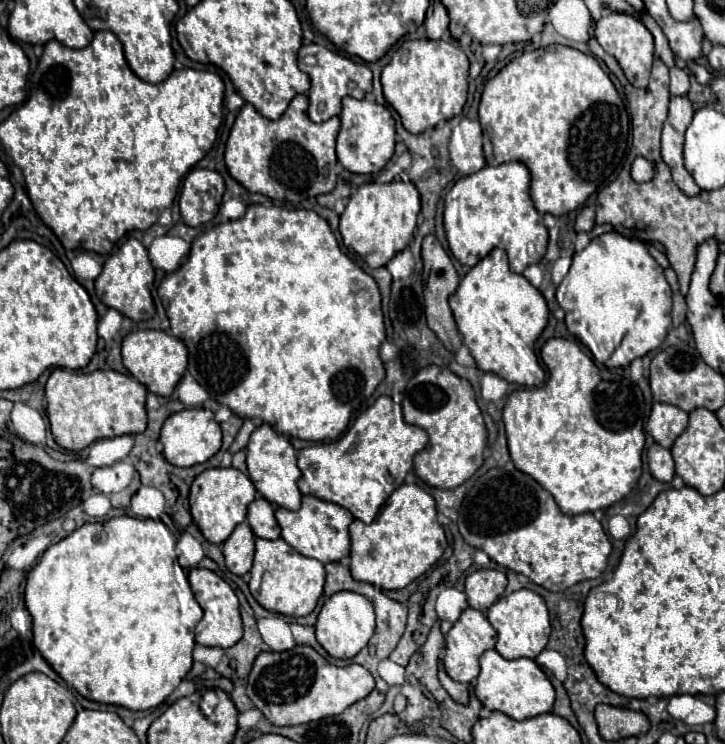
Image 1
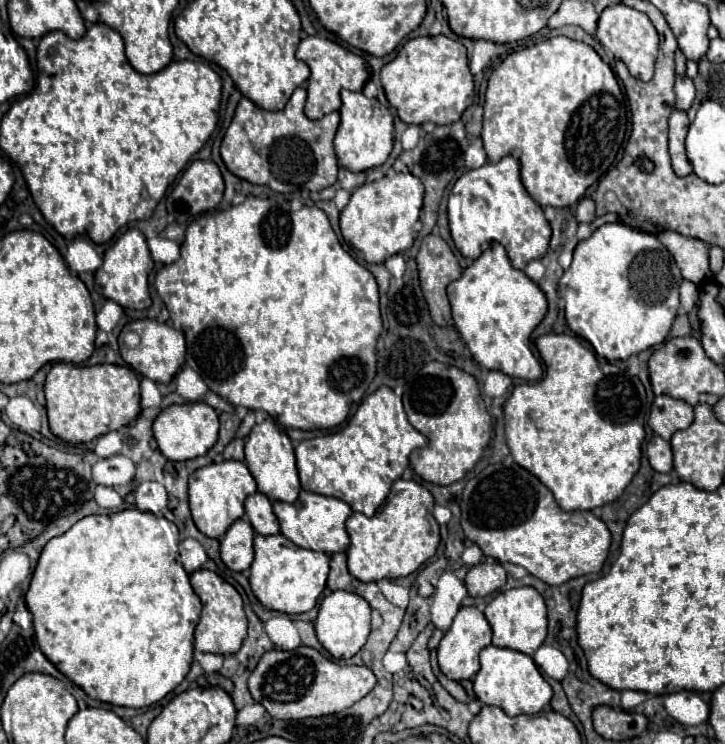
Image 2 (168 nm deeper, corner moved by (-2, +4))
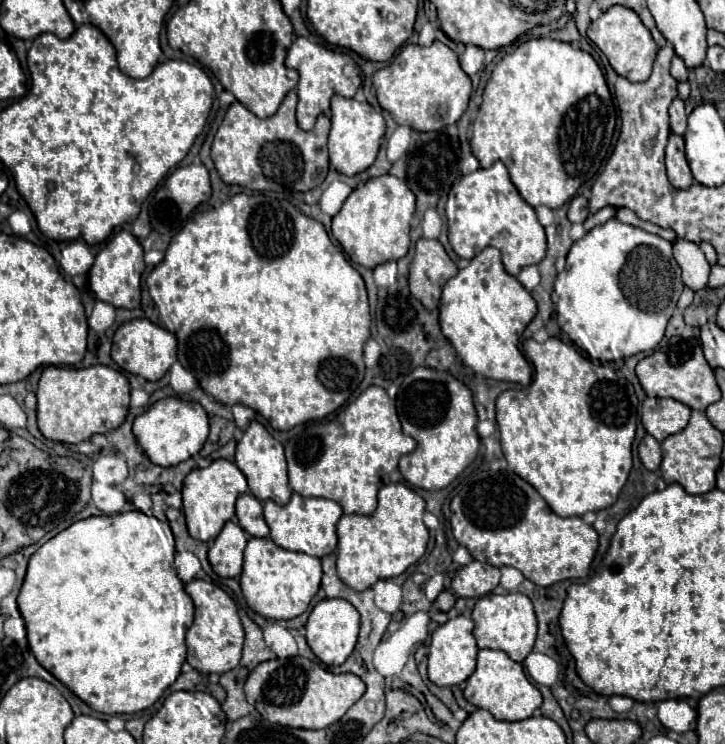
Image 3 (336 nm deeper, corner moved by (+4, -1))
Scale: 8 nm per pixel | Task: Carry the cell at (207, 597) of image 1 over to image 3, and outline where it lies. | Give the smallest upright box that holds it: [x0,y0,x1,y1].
[185,579,243,673]

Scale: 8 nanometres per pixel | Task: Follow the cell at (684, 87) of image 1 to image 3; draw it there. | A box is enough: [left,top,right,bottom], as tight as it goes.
[669,97,687,135]

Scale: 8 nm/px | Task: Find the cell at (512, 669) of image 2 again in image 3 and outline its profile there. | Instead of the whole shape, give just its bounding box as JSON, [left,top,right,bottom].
[463,649,543,721]

